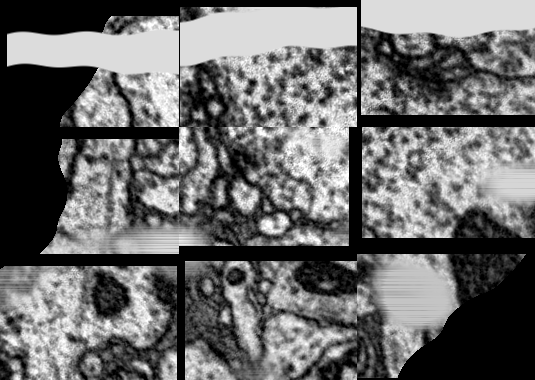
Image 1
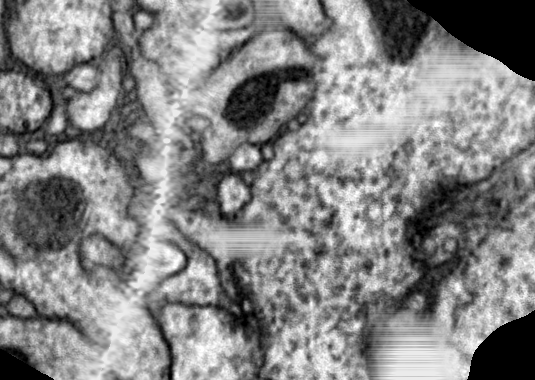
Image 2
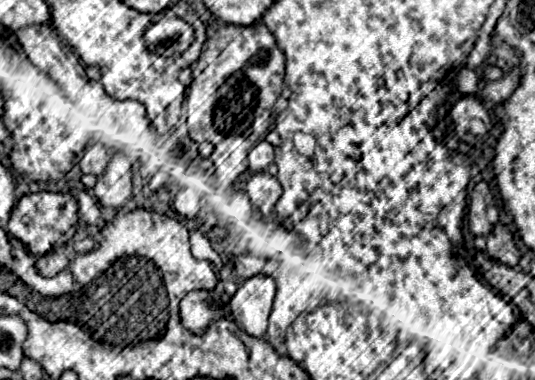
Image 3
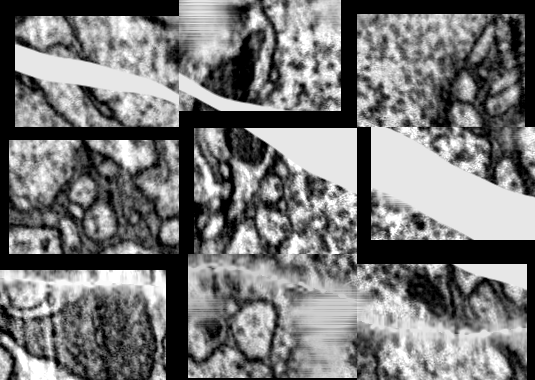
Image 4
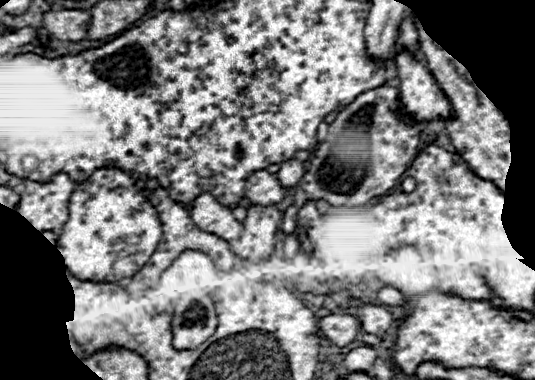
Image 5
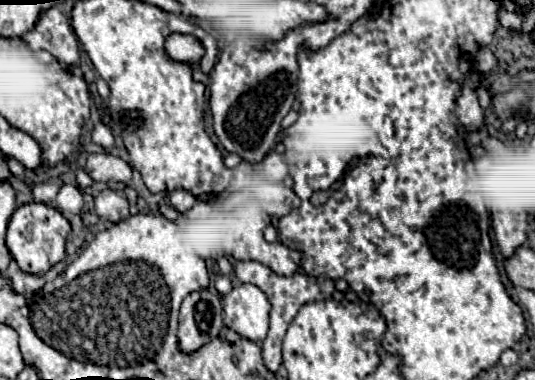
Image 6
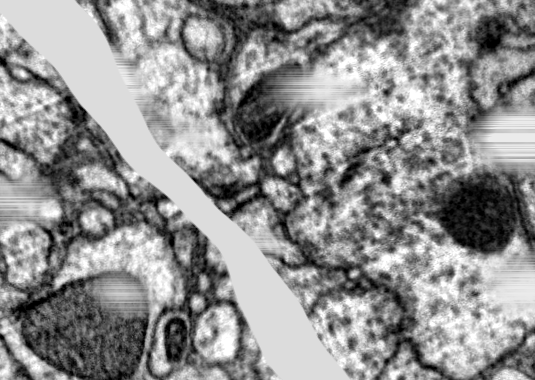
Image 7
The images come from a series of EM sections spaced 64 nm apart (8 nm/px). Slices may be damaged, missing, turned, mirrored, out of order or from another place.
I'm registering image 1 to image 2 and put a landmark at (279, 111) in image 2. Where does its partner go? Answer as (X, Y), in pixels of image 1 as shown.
(328, 240)

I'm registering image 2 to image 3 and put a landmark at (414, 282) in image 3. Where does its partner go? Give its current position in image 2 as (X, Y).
(317, 347)

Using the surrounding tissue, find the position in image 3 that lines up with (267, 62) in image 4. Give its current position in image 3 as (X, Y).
(280, 78)

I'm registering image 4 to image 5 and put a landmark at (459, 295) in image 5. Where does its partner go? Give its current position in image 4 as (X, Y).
(69, 111)

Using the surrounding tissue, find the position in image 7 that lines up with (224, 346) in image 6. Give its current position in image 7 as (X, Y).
(191, 369)

